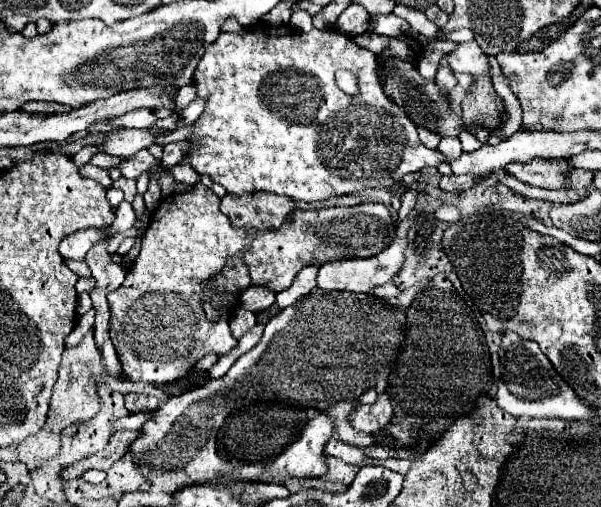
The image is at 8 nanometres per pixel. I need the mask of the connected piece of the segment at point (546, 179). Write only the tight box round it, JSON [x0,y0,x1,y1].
[505,159,573,189]

